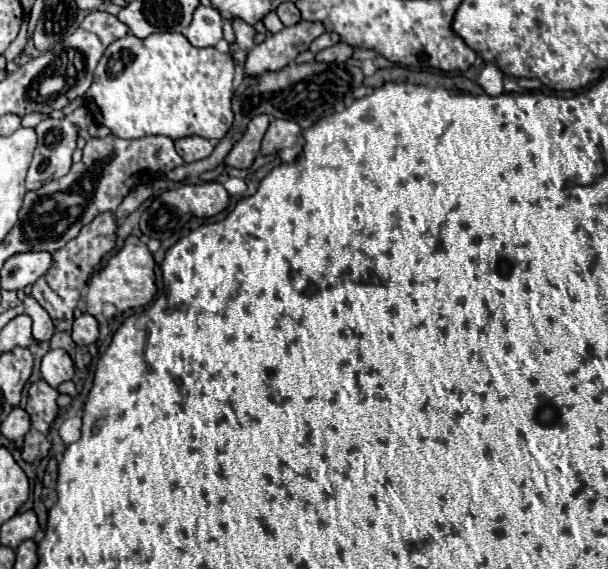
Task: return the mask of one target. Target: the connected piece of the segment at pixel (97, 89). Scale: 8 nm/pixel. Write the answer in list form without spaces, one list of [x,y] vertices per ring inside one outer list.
[[[176,32],[150,34],[144,40],[134,34],[126,34],[124,38],[112,42],[100,58],[94,82],[84,96],[84,106],[90,110],[96,124],[106,126],[118,138],[144,138],[160,134],[176,140],[196,134],[208,140],[220,140],[232,126],[232,82],[234,60],[216,48],[196,48],[186,36]]]

